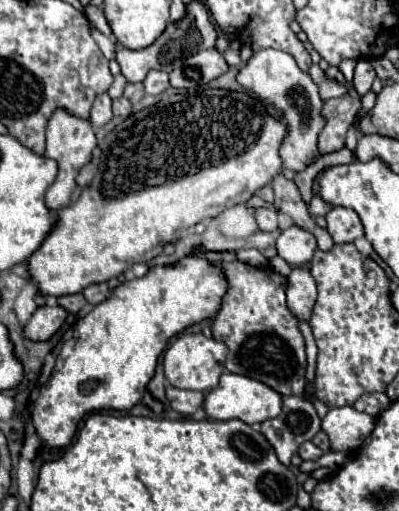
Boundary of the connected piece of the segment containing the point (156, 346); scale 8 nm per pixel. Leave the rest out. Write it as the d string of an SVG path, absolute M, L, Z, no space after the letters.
M195 249L193 253L181 257L175 265L155 265L147 271L147 275L125 281L111 289L111 295L103 303L95 305L93 311L77 321L75 347L71 349L71 355L55 365L55 371L51 373L49 381L35 401L31 417L41 441L53 449L67 447L83 415L95 409L125 411L137 405L143 399L145 387L155 373L157 359L167 347L169 339L203 319L215 317L219 313L219 303L223 301L225 293L227 279L223 275L223 267L213 265L201 249Z

